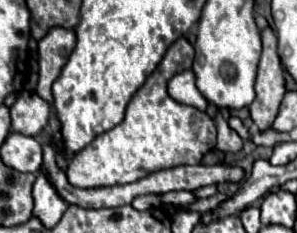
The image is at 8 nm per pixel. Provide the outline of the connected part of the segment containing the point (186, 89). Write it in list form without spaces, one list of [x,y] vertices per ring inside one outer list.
[[[184,70],[184,72],[178,72],[176,76],[172,76],[172,80],[168,82],[168,94],[174,100],[194,106],[198,110],[206,110],[206,106],[208,106],[206,98],[196,88],[196,76],[192,70]]]

